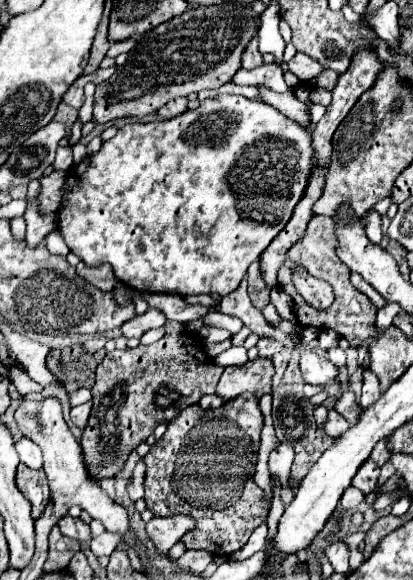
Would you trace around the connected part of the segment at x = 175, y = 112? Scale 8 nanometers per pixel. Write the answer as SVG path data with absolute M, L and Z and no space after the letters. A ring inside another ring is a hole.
M176 98L176 100L170 100L170 102L166 102L162 108L158 108L156 110L156 114L160 116L160 118L164 118L164 120L168 120L168 118L174 118L174 116L180 116L182 112L186 112L186 98Z

